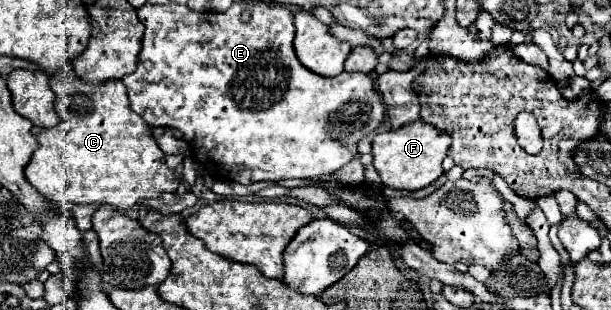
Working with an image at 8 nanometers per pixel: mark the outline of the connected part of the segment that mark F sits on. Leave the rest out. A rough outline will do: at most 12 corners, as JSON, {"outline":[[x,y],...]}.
{"outline":[[410,122],[372,140],[384,186],[420,190],[442,172],[450,136]]}

